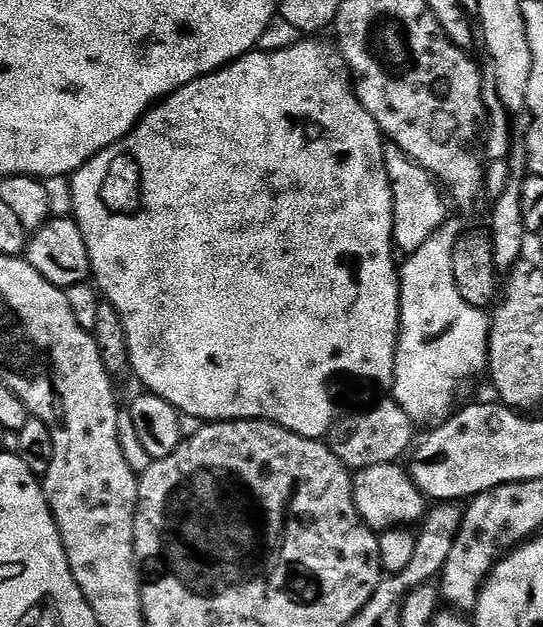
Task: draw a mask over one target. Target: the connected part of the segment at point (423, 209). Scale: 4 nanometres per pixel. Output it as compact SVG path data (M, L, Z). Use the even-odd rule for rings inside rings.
M387 143L384 162L388 170L388 182L392 186L394 247L399 253L409 254L420 250L420 246L424 246L424 242L428 242L428 238L436 234L440 225L446 223L448 200L438 181L415 160L410 160L404 154L404 150L400 150L400 146Z

